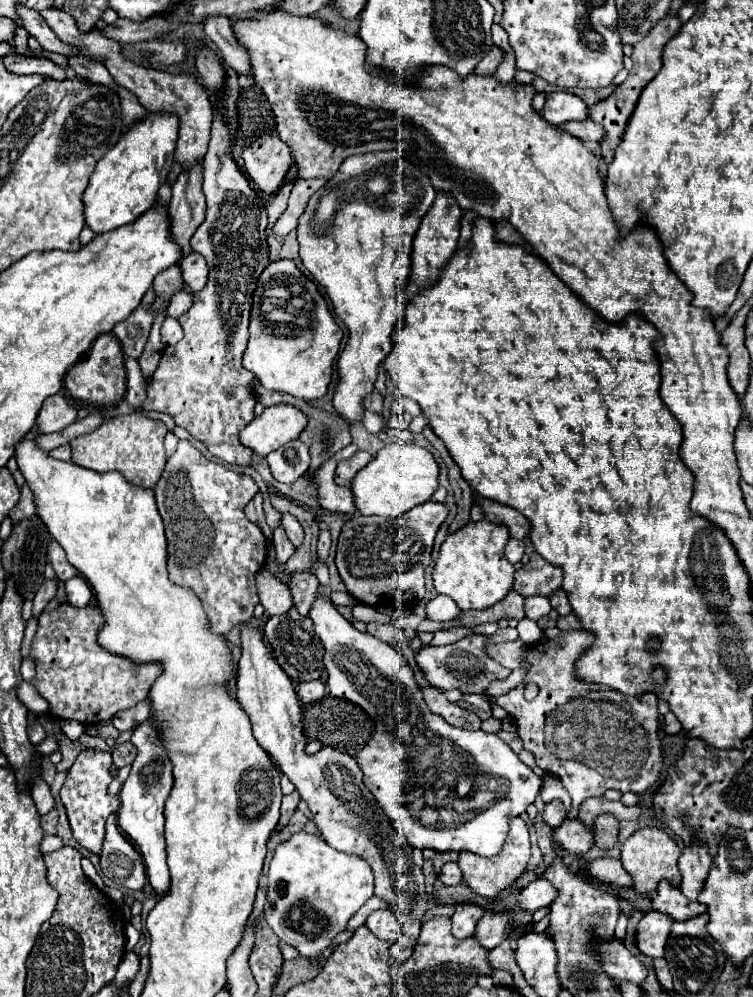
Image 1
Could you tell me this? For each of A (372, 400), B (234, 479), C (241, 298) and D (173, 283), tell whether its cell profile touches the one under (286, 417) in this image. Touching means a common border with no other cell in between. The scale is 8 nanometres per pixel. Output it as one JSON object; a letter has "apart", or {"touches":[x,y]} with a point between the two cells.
{"A":"apart","B":"apart","C":{"touches":[239,438]},"D":"apart"}

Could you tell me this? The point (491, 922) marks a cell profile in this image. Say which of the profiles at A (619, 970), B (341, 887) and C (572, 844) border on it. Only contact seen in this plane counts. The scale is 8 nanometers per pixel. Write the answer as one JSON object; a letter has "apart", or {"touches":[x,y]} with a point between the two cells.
{"A":"apart","B":"apart","C":"apart"}

